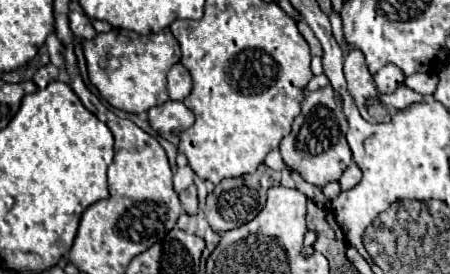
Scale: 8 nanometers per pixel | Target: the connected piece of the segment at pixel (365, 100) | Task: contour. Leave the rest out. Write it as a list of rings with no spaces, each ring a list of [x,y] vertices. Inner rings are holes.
[[[351,50],[345,56],[343,72],[347,80],[347,92],[367,122],[389,122],[397,112],[409,108],[413,102],[423,102],[421,94],[405,88],[403,84],[393,94],[381,94],[375,88],[361,50]]]

